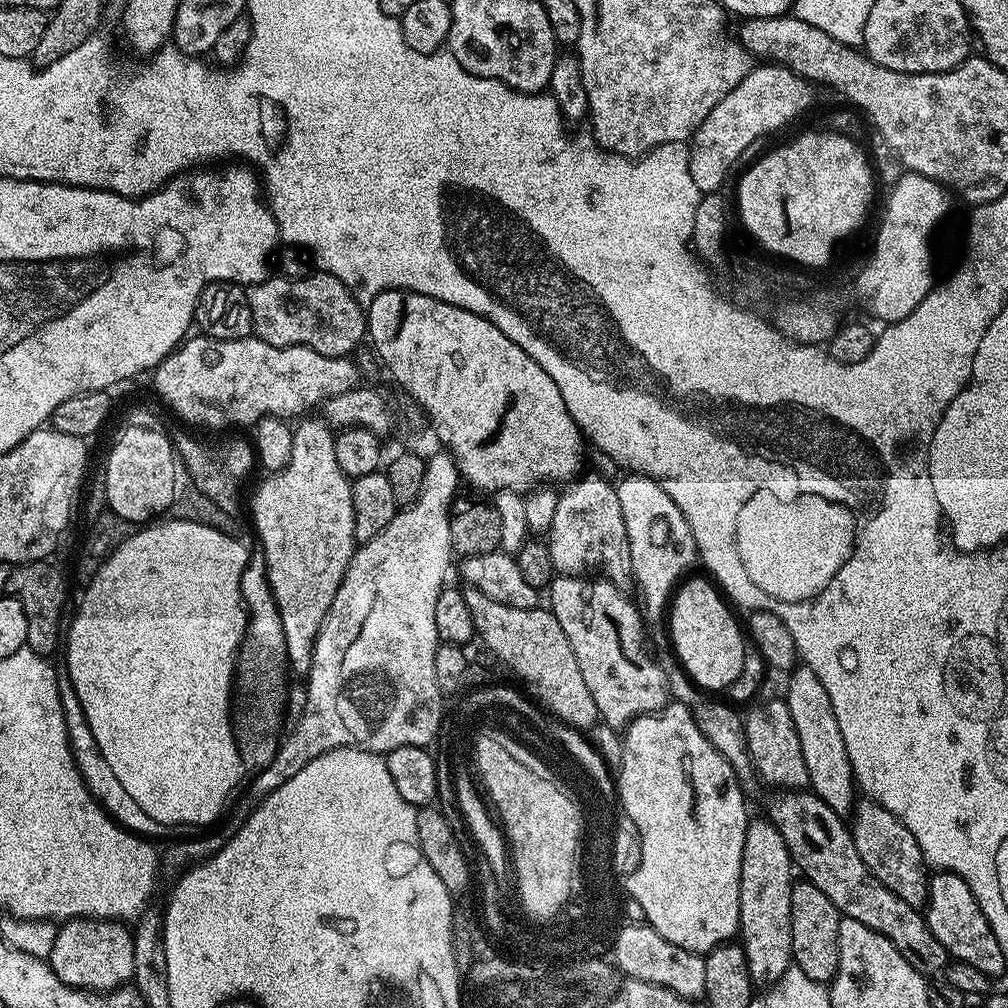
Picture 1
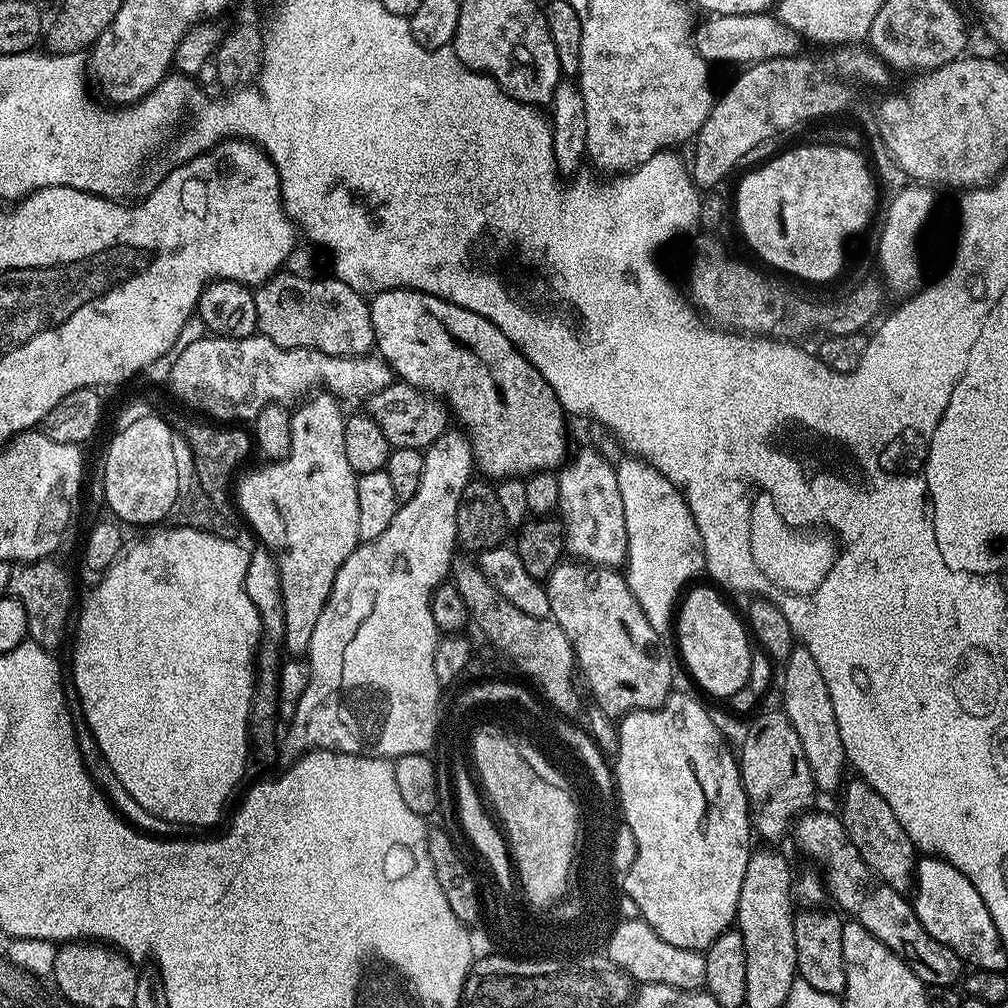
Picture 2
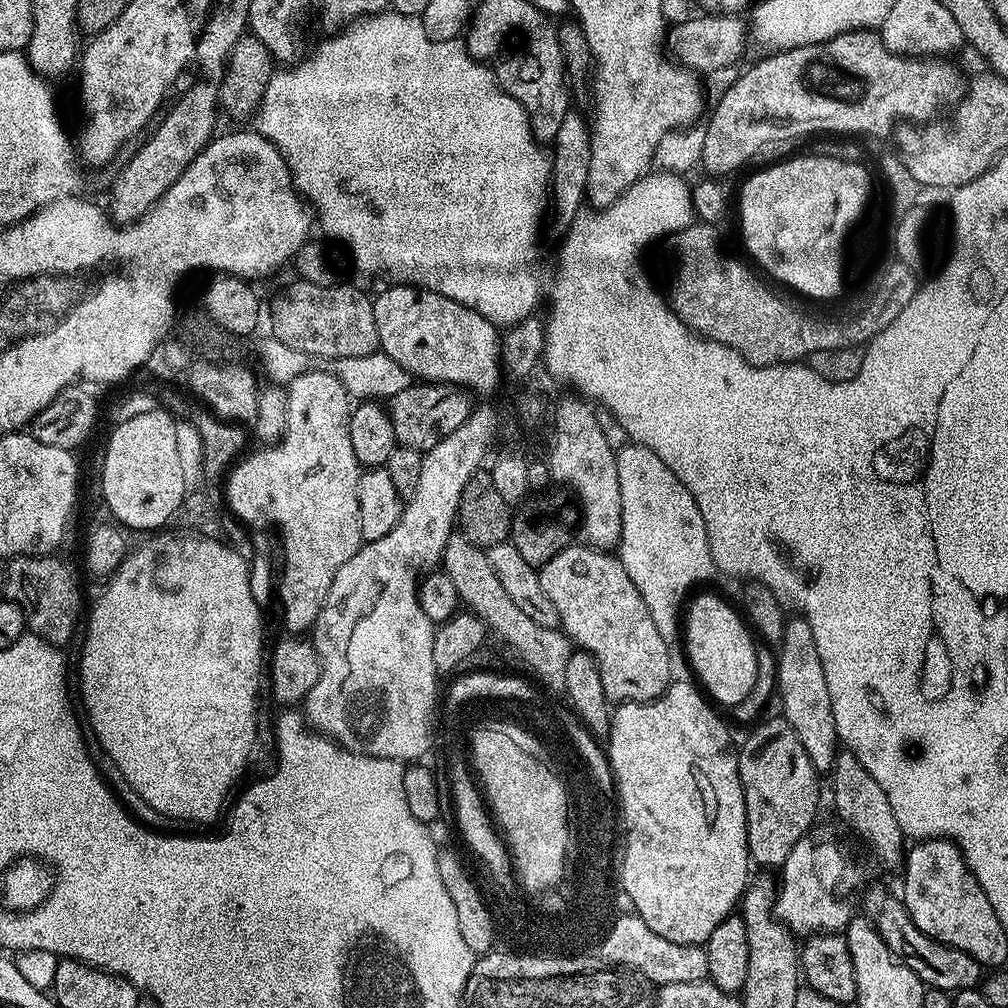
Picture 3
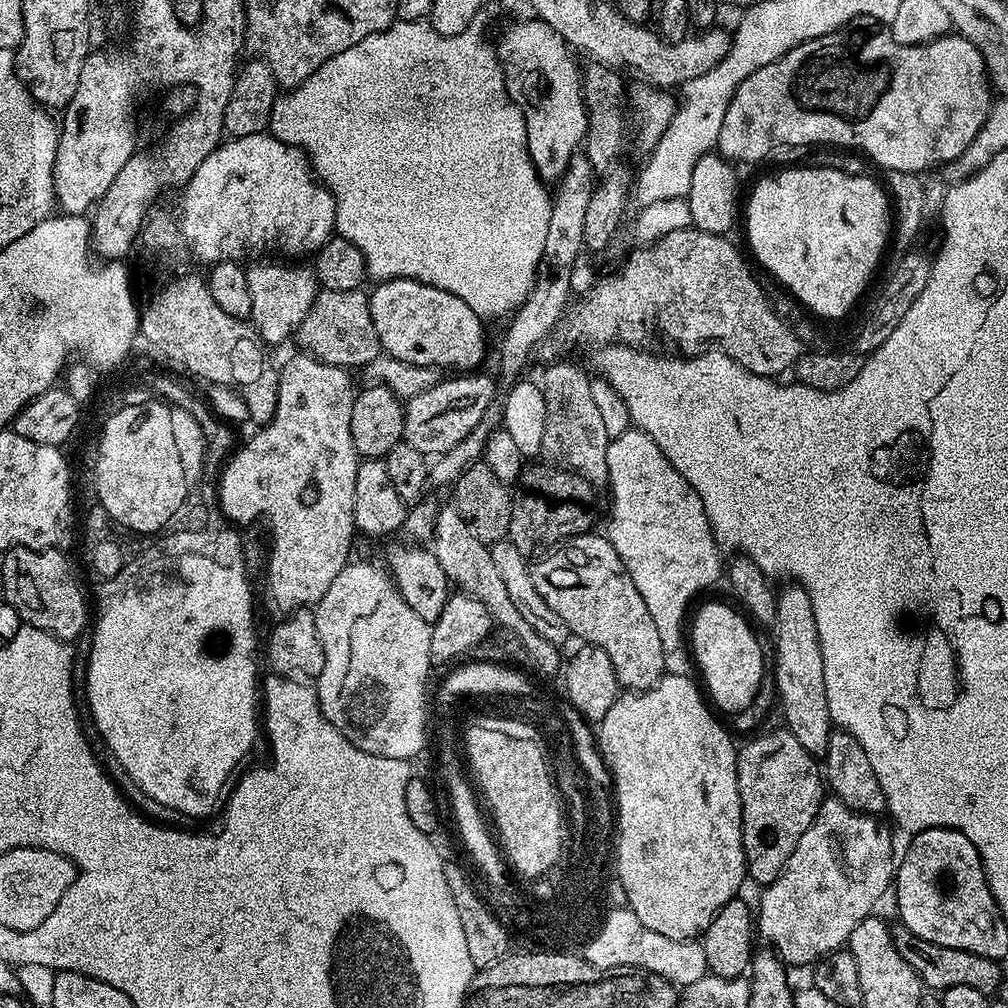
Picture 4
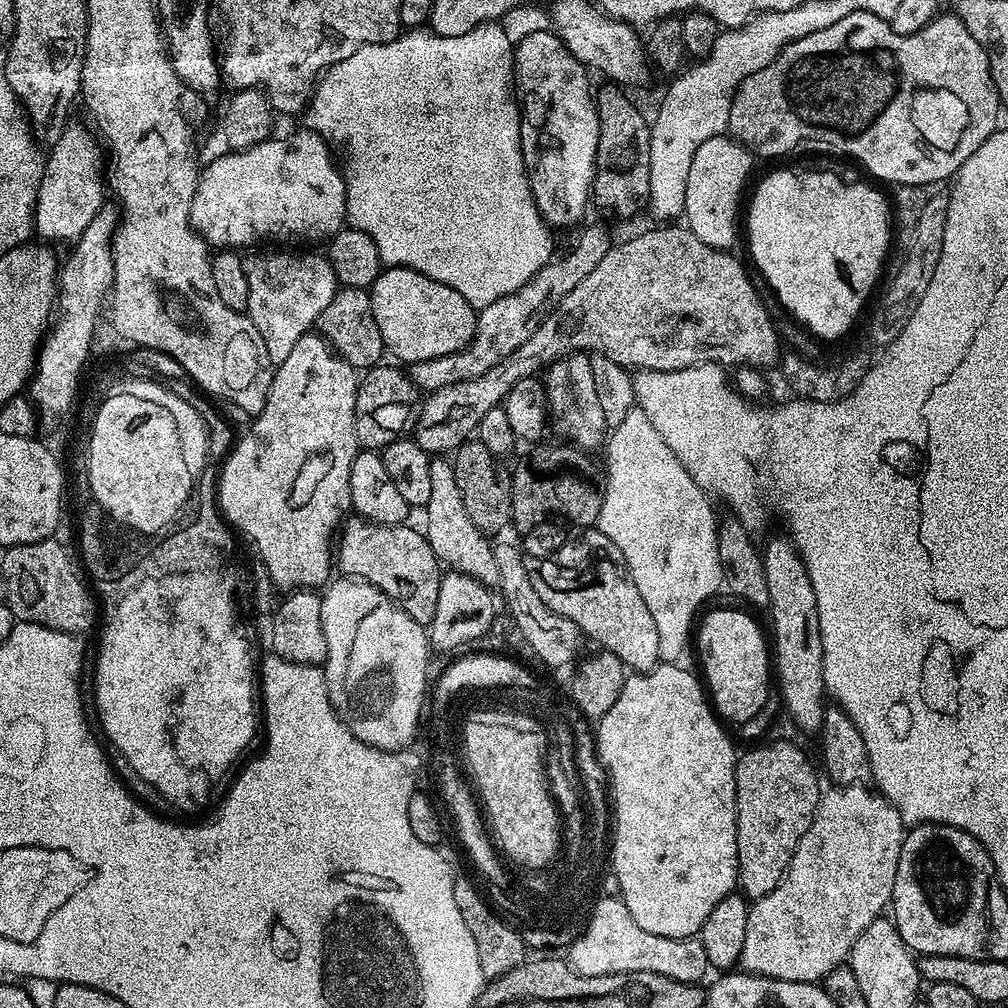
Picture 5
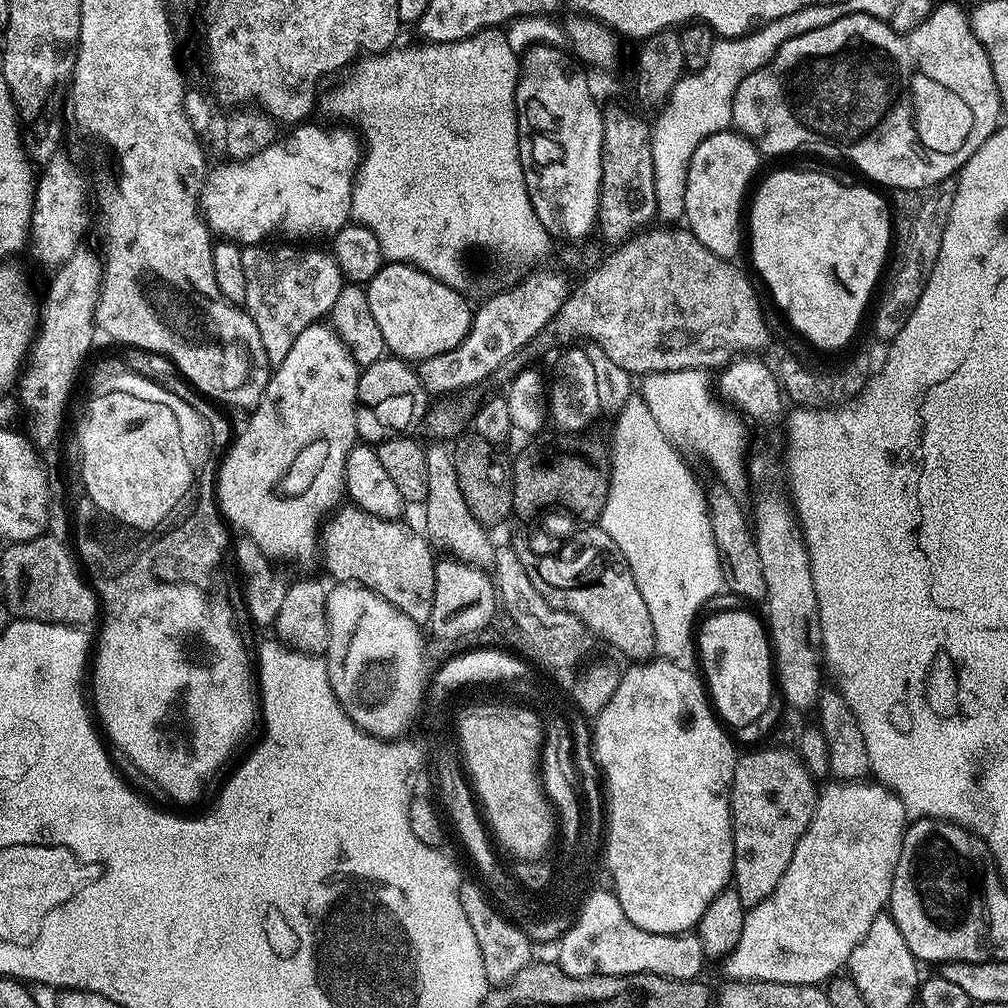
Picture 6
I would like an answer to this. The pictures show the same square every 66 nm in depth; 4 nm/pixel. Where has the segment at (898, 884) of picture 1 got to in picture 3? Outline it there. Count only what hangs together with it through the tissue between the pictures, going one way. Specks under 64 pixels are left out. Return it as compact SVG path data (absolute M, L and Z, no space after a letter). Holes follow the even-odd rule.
M841 751L832 763L830 773L832 779L832 804L840 815L840 820L861 840L888 868L899 869L906 855L906 837L898 826L898 818L894 818L894 810L890 810L890 802L882 786L874 782L870 770L858 762L852 752Z

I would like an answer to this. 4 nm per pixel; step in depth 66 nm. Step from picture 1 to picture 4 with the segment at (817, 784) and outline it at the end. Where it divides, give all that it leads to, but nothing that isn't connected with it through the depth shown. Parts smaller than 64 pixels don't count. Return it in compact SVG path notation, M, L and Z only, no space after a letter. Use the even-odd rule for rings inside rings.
M788 586L792 588L780 588L776 597L776 694L779 707L784 707L784 720L789 732L806 746L806 750L811 756L823 757L828 751L830 734L834 730L832 719L830 718L830 706L826 706L826 682L822 678L822 650L818 642L818 622L814 618L814 606L810 602L810 594L799 586Z

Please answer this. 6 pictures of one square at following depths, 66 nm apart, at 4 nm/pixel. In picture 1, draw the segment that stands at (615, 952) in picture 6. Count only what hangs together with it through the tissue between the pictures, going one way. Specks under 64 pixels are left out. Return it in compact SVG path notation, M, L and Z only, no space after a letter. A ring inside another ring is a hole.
M629 923L621 927L615 935L615 948L615 967L625 977L645 980L651 984L668 988L674 994L684 996L687 1000L695 1001L703 997L706 986L706 966L701 953L682 950L682 946L674 946L674 942L666 942L666 938L662 938L662 934L649 928L647 923Z

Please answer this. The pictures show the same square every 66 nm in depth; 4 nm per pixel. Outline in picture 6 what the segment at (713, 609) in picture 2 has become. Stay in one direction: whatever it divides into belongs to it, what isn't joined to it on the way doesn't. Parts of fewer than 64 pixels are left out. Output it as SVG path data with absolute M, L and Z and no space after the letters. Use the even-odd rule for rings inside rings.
M732 608L729 612L716 612L698 628L698 664L704 667L703 679L710 703L719 719L729 729L735 730L762 718L762 714L774 703L774 657L768 639L766 624L752 612Z

